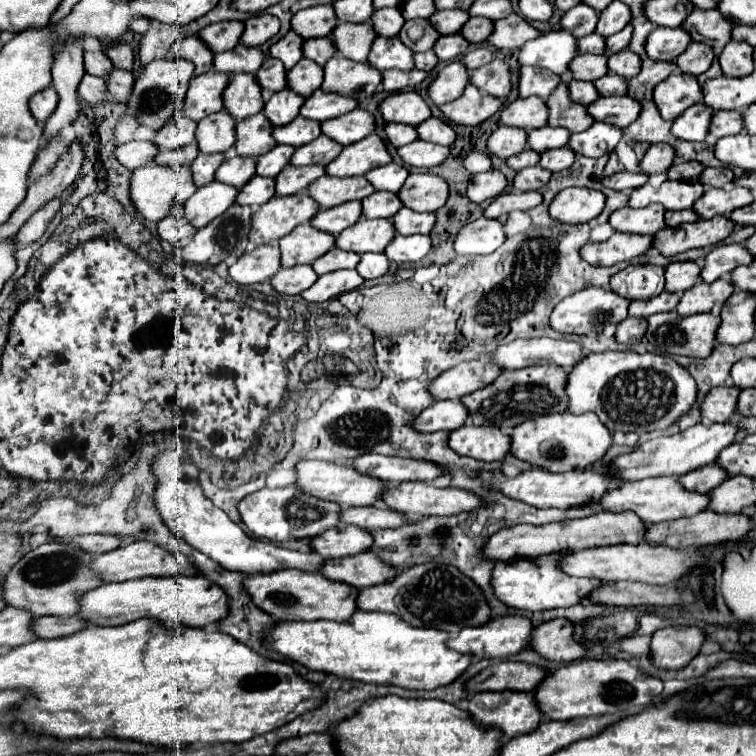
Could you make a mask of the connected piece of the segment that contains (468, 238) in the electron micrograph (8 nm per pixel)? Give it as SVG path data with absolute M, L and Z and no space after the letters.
M481 217L469 225L465 225L455 241L455 251L459 255L477 255L491 253L507 239L503 231L503 223L497 219Z

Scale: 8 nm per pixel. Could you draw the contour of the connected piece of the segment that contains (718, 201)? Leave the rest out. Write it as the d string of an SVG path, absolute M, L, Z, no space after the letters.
M725 187L725 189L707 189L693 209L699 213L701 219L711 219L715 215L731 215L731 211L751 203L753 195L749 189Z

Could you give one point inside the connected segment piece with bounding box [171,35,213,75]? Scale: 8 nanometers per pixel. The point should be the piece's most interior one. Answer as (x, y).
(192, 48)

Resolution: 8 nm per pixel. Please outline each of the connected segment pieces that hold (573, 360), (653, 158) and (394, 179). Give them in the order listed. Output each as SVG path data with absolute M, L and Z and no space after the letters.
M517 339L509 345L501 345L491 353L491 361L505 369L521 369L539 361L551 361L571 369L585 357L583 345L571 339Z
M655 143L649 147L649 151L645 153L645 157L641 159L641 169L643 173L647 175L653 175L653 173L661 173L661 171L667 171L675 161L675 149L671 149L669 145L663 145L663 143Z
M389 163L383 167L377 167L373 171L369 171L365 177L369 179L369 183L375 187L375 190L393 191L397 193L405 183L409 171L399 165L399 163Z

